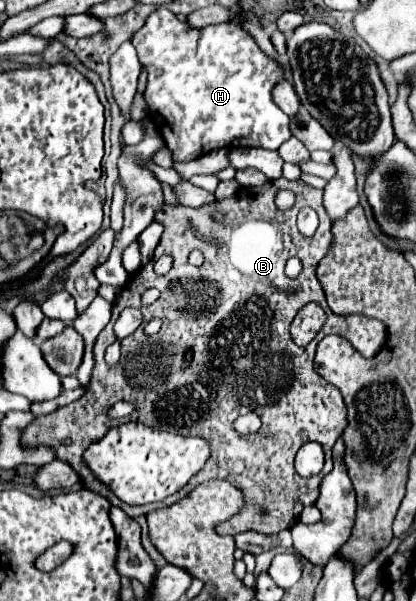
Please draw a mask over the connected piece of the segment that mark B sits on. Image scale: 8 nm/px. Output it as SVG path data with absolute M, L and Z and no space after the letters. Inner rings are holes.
M281 177L277 181L267 181L263 187L249 187L249 191L245 191L247 189L241 189L229 199L213 201L197 209L163 203L163 207L155 213L155 221L165 227L155 249L155 257L173 255L173 269L159 277L153 273L153 259L123 287L121 299L113 305L109 325L95 339L95 367L87 391L75 403L69 403L49 415L35 417L21 433L23 447L53 447L57 459L69 463L77 471L85 489L103 495L113 507L123 509L129 517L139 517L159 507L169 507L186 497L191 489L203 481L227 479L245 493L247 507L237 517L221 523L217 533L237 535L257 531L263 535L273 535L283 529L291 529L299 521L299 513L317 501L319 485L333 469L331 447L347 427L347 409L341 391L329 385L313 369L313 353L317 343L325 335L338 334L349 339L365 358L376 355L385 343L387 331L381 321L361 315L337 317L327 307L321 283L315 277L317 263L329 251L333 241L333 235L329 233L331 219L321 201L323 189L313 189L303 181L287 181ZM279 189L291 189L297 195L295 207L287 213L279 211L273 203ZM217 205L225 205L225 225L211 219L211 211L215 211ZM307 205L319 215L319 227L313 237L301 235L295 223L297 211ZM185 219L193 219L193 225L197 225L201 233L213 235L225 241L225 245L213 247L195 239L185 227ZM193 249L199 249L205 257L201 267L193 267L187 261L187 255ZM293 255L297 255L303 265L297 279L289 279L285 275L285 263ZM173 279L183 283L179 291L169 291L169 283ZM149 287L157 287L161 297L151 305L143 305L141 293ZM285 287L293 287L295 293L285 295ZM307 301L317 303L327 313L327 321L307 347L297 347L291 339L289 325L297 315L297 309L307 305ZM125 307L139 309L143 313L143 325L133 335L119 341L121 359L117 365L109 367L103 355L105 349L117 341L113 325ZM153 317L159 317L163 325L155 337L145 337L143 329ZM187 349L193 351L191 363L185 361ZM117 401L133 403L133 415L125 419L109 419L107 409ZM249 411L257 413L263 425L255 435L241 435L233 429L233 421ZM127 421L139 421L171 433L205 437L213 449L211 459L201 473L193 476L193 481L189 481L184 491L153 505L125 505L123 501L117 501L117 497L113 497L113 493L101 485L89 473L89 469L85 469L81 455L113 425ZM65 437L71 437L71 447L61 445ZM307 441L317 441L325 451L323 473L311 479L303 479L293 467L299 447Z

